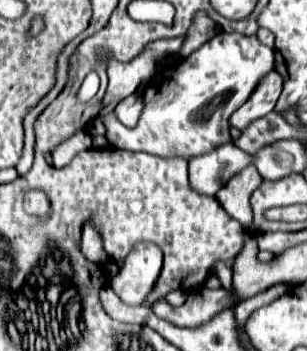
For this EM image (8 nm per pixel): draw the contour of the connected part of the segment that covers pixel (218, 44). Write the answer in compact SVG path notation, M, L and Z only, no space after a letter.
M217 33L213 39L209 39L203 47L193 51L187 59L181 59L179 63L165 67L157 71L147 89L143 91L143 111L139 125L135 129L127 129L115 113L109 113L103 117L105 125L105 137L107 141L117 149L127 151L143 151L157 157L183 157L193 159L195 155L205 155L207 151L213 151L215 147L223 143L231 143L229 135L229 117L233 111L237 111L253 93L259 79L267 75L273 69L273 49L259 43L257 37L247 37L239 33Z

